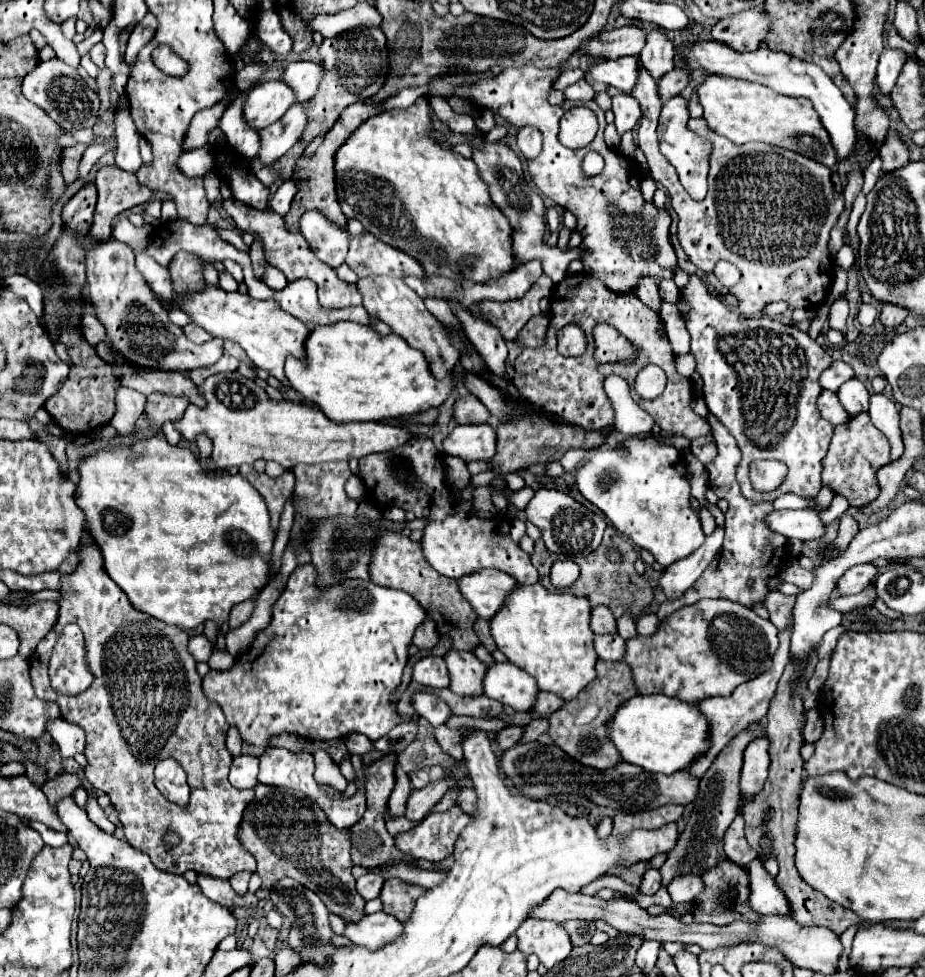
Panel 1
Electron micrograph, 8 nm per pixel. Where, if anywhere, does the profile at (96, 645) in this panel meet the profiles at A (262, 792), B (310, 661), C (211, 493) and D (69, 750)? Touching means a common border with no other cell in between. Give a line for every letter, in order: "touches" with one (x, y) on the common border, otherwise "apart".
A: touches (240, 839)
B: touches (214, 702)
C: touches (124, 591)
D: touches (78, 726)

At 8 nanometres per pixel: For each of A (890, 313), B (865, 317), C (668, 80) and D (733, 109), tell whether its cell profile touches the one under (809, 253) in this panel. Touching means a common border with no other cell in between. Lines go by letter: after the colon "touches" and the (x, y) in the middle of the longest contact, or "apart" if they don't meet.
A: apart
B: apart
C: touches (658, 93)
D: touches (765, 142)

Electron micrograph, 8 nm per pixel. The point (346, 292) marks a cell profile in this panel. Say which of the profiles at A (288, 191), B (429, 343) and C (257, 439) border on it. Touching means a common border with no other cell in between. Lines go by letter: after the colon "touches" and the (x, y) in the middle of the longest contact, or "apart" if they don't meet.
A: touches (275, 212)
B: touches (359, 293)
C: apart

